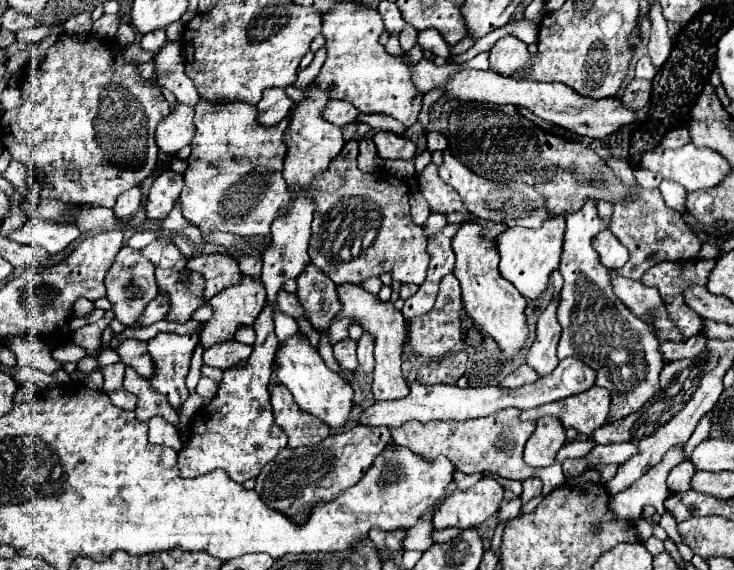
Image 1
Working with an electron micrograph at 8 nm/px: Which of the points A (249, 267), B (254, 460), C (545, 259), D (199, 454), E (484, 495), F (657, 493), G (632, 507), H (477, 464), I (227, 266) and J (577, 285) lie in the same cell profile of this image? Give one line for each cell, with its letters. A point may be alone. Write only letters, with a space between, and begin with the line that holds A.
A
B D
C
E
F G
H
I
J

